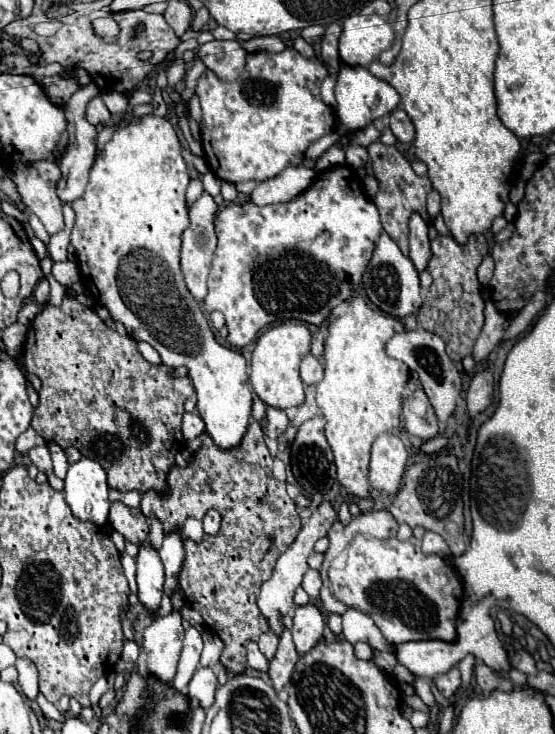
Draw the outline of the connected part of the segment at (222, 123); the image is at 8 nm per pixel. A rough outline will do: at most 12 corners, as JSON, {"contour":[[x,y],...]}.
{"contour":[[294,48],[198,78],[210,170],[238,184],[302,164],[336,128],[328,72]]}

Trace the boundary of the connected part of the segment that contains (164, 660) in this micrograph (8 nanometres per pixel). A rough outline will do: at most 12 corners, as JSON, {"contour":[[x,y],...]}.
{"contour":[[184,592],[144,630],[148,672],[172,682],[184,628]]}

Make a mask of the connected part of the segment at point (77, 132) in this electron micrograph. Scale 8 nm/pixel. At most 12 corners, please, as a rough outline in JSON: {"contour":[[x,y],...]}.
{"contour":[[94,82],[76,90],[64,106],[70,142],[60,160],[58,198],[84,194],[96,128],[85,113],[100,94]]}

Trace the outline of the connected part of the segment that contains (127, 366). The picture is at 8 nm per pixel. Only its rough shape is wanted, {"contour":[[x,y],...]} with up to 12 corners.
{"contour":[[64,296],[30,322],[32,428],[162,490],[188,376]]}

